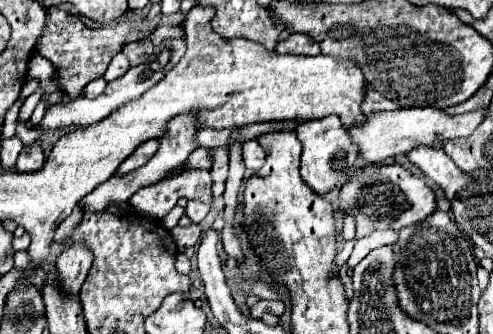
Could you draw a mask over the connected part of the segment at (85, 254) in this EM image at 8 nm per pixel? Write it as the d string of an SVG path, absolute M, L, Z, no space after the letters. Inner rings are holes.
M75 245L65 249L57 257L57 271L61 277L61 287L67 295L77 295L93 263L93 253L85 245Z

